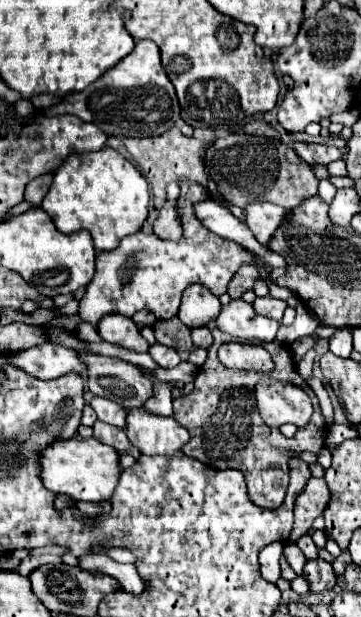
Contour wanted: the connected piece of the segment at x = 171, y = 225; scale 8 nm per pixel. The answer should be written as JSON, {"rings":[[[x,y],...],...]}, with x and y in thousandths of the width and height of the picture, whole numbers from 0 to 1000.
{"rings":[[[463,326],[452,332],[440,352],[424,361],[424,378],[440,387],[457,387],[457,391],[496,391],[501,387],[507,371],[501,371],[501,361],[490,358],[490,345],[485,345],[485,332],[479,329]]]}

